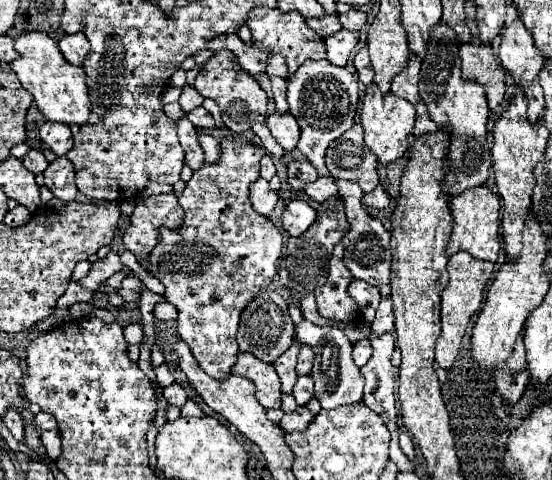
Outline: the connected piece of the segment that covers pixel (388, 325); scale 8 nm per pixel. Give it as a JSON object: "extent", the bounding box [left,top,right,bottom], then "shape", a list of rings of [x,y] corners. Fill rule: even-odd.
{"extent":[372,295,394,335],"shape":[[[382,295],[378,311],[376,311],[376,319],[372,321],[372,331],[382,335],[386,331],[394,329],[394,313],[392,313],[392,299],[390,295]]]}

